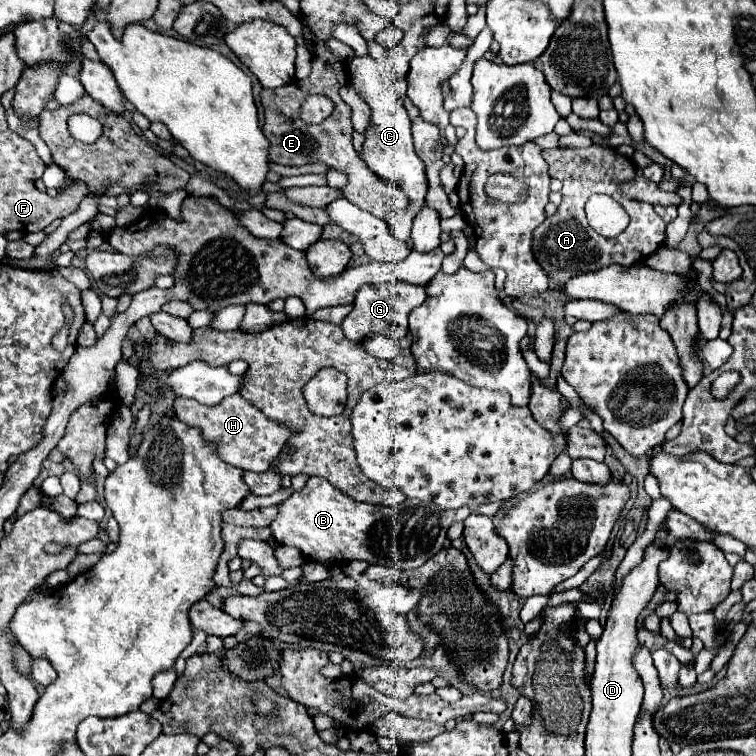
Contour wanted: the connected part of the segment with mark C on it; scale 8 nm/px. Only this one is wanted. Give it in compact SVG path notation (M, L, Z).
M366 56L366 58L352 58L350 62L350 74L352 74L352 84L356 88L356 92L360 94L360 98L370 106L372 114L370 114L370 122L366 126L366 142L360 150L360 158L366 162L366 166L380 178L386 180L390 184L396 184L398 188L402 188L402 192L406 192L408 200L410 200L410 208L402 210L402 214L392 214L390 218L386 218L386 224L390 228L390 232L406 242L410 238L410 228L412 228L412 220L416 218L416 214L426 206L426 168L422 164L422 160L416 156L414 146L412 146L412 132L410 132L410 118L406 114L404 102L400 96L396 94L388 94L382 86L380 86L380 74L378 74L378 64L374 62L374 58Z

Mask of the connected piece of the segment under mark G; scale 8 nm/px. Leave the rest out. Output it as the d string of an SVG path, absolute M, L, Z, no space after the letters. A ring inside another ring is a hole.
M390 282L380 286L362 286L356 294L352 312L344 318L342 330L354 342L364 342L374 336L400 340L408 334L408 314L426 300L426 288L406 282Z

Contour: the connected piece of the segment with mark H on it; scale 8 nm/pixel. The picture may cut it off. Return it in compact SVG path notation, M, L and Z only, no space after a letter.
M238 394L228 396L226 400L222 400L222 404L216 406L202 406L196 400L176 398L174 410L184 424L192 428L200 428L202 438L206 438L206 442L210 442L216 448L218 456L224 462L234 464L242 470L266 472L270 468L270 462L282 450L282 446L290 436L290 430L286 426L268 420L262 412L258 412L258 408L248 404Z

